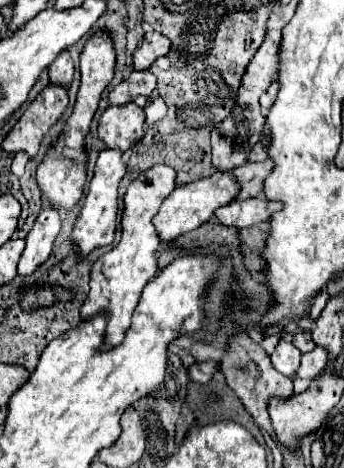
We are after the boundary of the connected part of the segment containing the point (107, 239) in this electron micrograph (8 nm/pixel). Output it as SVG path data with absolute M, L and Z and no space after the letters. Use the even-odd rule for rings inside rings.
M105 149L99 153L93 179L89 183L89 191L85 198L85 205L77 217L75 229L73 229L73 243L79 249L79 255L83 257L85 253L91 253L95 247L105 247L111 245L115 239L115 229L117 229L118 189L121 179L127 173L127 163L123 161L123 153L117 149Z

